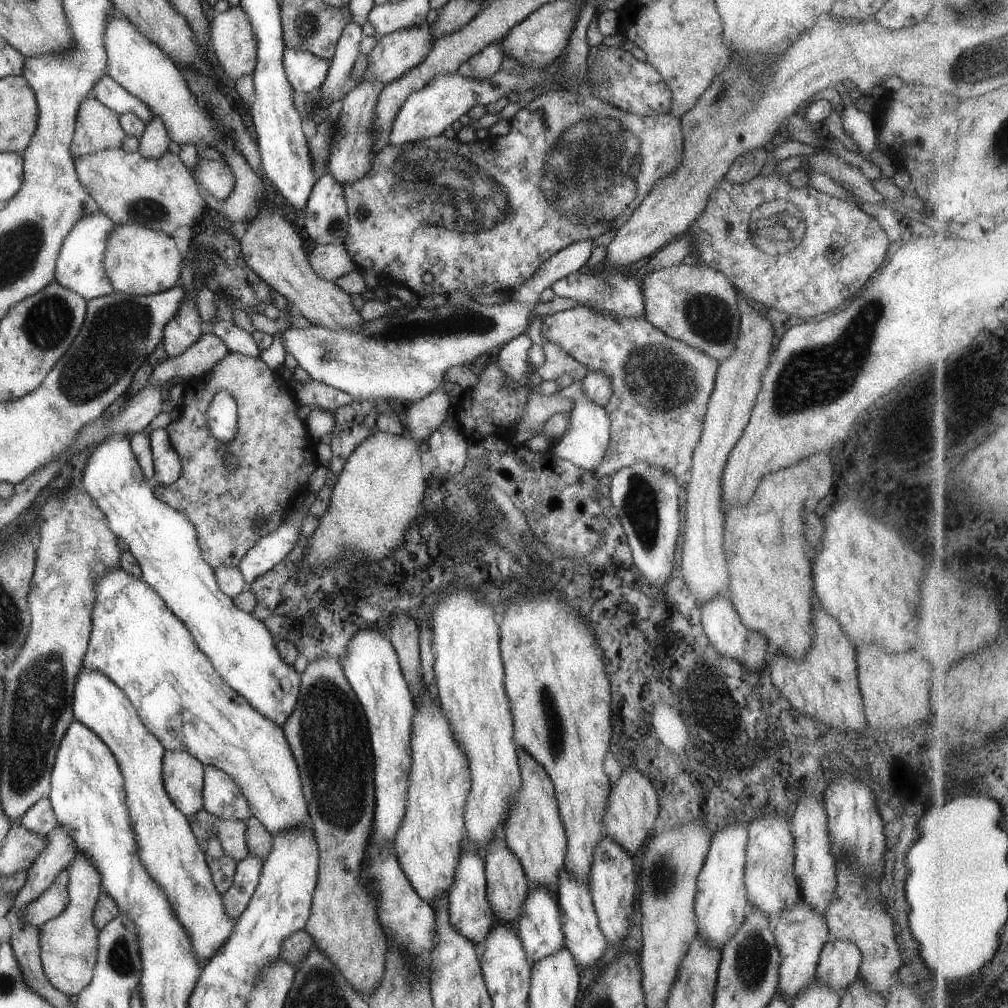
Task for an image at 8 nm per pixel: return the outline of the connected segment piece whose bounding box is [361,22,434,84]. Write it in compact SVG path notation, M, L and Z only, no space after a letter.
M427 22L417 27L398 29L393 33L380 37L377 39L376 46L368 54L369 64L361 75L361 80L376 79L384 84L396 80L425 59L432 48L433 42L431 26Z

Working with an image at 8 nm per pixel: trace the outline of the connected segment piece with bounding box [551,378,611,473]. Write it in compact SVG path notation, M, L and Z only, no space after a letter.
M578 378L568 388L561 388L556 391L556 396L566 395L575 402L574 408L570 411L569 421L562 436L554 443L552 452L558 458L564 459L570 464L575 464L578 468L590 471L591 473L598 468L603 456L606 454L610 442L611 422L604 407L594 404L581 389L581 380Z

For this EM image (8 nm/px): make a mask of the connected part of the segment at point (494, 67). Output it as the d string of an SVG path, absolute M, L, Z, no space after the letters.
M499 42L486 45L480 52L465 60L457 70L463 77L471 77L476 80L489 79L502 66L502 58L505 56Z

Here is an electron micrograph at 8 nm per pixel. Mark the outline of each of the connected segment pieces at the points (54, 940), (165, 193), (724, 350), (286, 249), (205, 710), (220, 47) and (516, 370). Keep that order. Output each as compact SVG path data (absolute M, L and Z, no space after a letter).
M76 854L74 862L67 868L69 901L67 907L53 919L46 921L40 928L41 960L49 983L69 997L79 995L93 977L97 961L99 930L94 926L93 912L96 901L101 895L102 877L84 855Z
M109 148L76 158L75 167L78 178L88 194L91 194L95 202L99 204L101 212L116 225L134 223L171 236L172 232L180 226L194 227L202 218L206 218L206 215L203 215L207 205L200 191L200 185L182 163L179 155L170 151L157 159L145 159L138 151L130 154L122 148Z
M702 262L666 265L648 273L641 284L645 300L644 318L672 338L687 342L722 362L728 358L739 337L741 310L735 288L725 274Z
M266 197L261 203L258 216L246 224L246 232L239 240L242 256L246 264L265 280L276 292L288 299L290 307L311 320L318 327L334 331L346 329L358 332L364 319L353 305L353 295L349 295L333 281L327 281L314 272L305 250L307 249L292 223L286 221L282 212L272 208Z
M121 567L110 569L104 577L100 577L96 590L97 595L92 611L93 627L90 640L87 644L87 651L83 658L82 667L88 671L94 670L103 673L104 676L109 677L112 682L115 682L119 686L126 693L126 696L130 699L134 708L136 708L137 714L141 716L142 722L146 725L146 728L158 738L165 750L186 751L194 758L197 758L204 766L212 765L226 772L249 802L251 814L262 822L273 837L287 829L300 828L301 825L310 824L310 826L312 826L299 770L294 760L293 751L286 740L284 729L271 718L265 717L261 712L258 712L258 710L256 710L241 694L234 692L234 690L230 688L230 685L224 682L224 679L218 674L218 671L211 663L209 656L206 656L206 654L198 648L188 627L166 606L164 600L156 594L156 591L150 588L141 578L138 579L130 573L124 572L124 569Z
M231 6L226 12L216 14L209 28L212 50L224 72L237 81L241 76L252 75L257 63L257 44L254 31L241 6Z
M524 332L498 349L497 363L503 374L527 389L536 386L531 374L532 364L528 362L528 350L532 345Z

